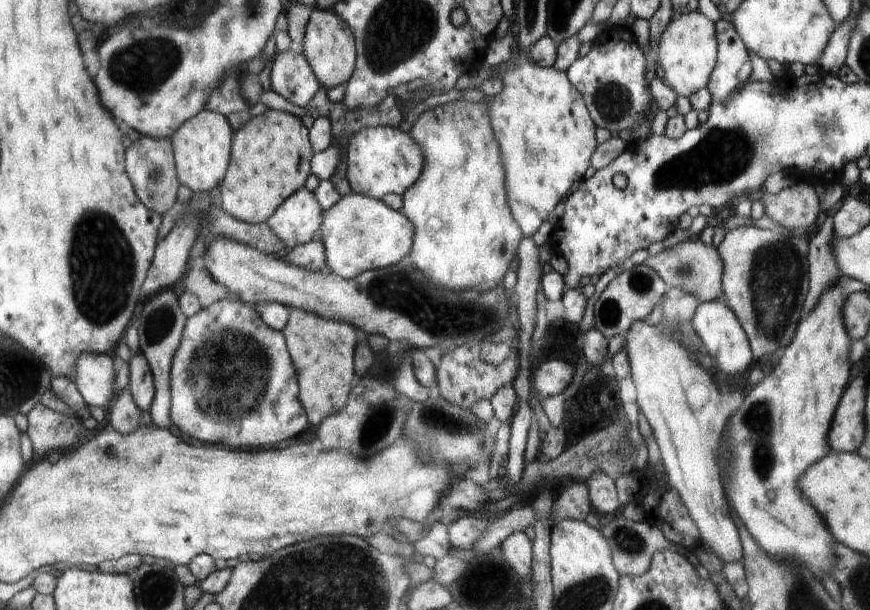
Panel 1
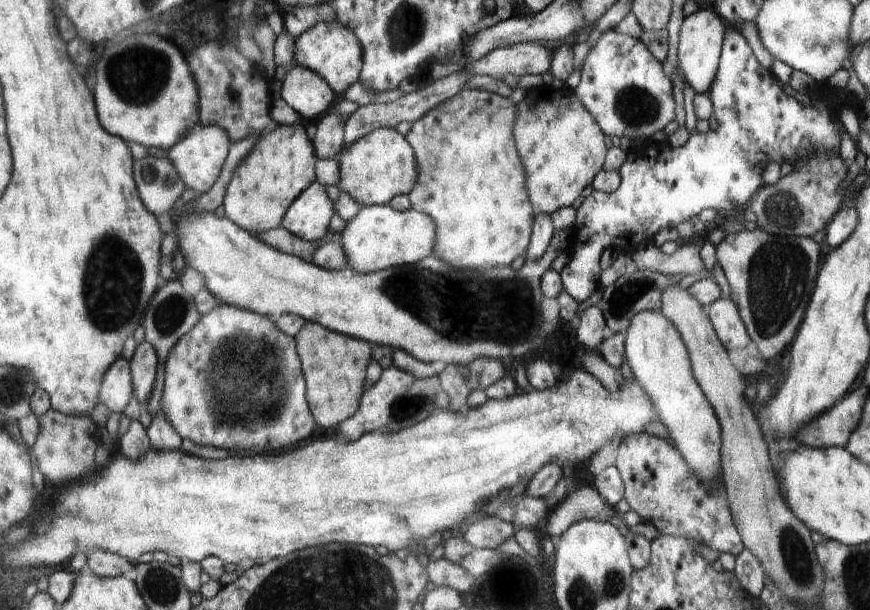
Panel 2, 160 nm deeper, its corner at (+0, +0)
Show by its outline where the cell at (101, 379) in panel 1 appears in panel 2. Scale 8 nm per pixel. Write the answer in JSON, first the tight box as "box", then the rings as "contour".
{"box":[99,359,134,413],"contour":[[[125,359],[116,361],[103,376],[99,402],[112,413],[122,413],[134,395],[129,362]]]}

